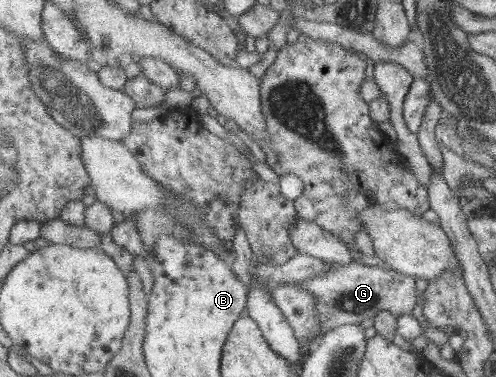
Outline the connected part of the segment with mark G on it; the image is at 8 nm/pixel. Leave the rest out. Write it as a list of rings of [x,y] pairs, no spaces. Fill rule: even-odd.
[[[340,263],[326,264],[328,270],[320,276],[315,276],[301,283],[301,286],[313,294],[317,300],[317,312],[321,318],[321,329],[317,333],[318,340],[310,342],[310,350],[318,345],[327,333],[343,325],[360,324],[363,320],[375,317],[380,310],[389,310],[396,317],[406,315],[419,304],[415,277],[401,274],[391,268],[381,266],[341,265]]]

